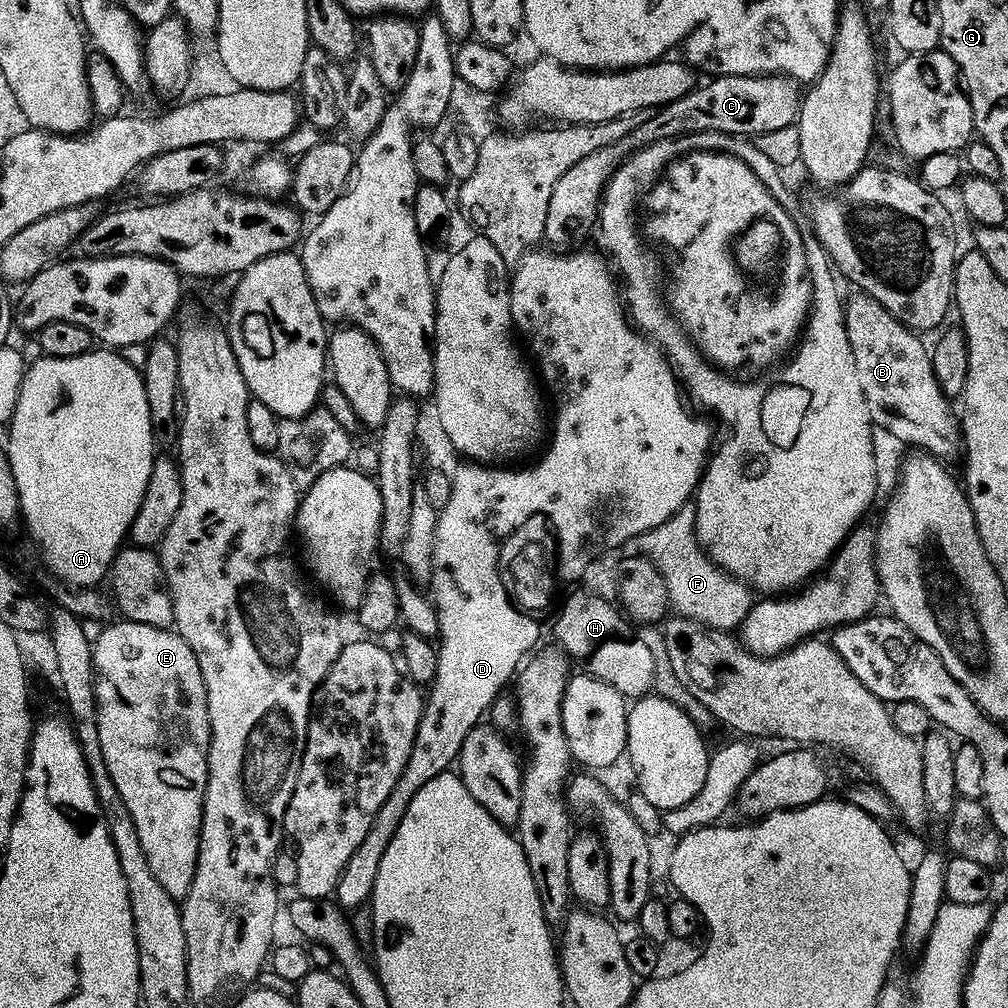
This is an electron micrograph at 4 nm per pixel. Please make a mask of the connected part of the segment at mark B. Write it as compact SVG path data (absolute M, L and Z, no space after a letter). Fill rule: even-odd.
M855 295L843 305L844 329L873 425L877 429L885 428L894 439L916 444L912 446L937 458L943 457L943 452L952 452L955 448L957 451L962 428L933 374L926 344L924 348L916 337L919 335L897 322L877 300Z

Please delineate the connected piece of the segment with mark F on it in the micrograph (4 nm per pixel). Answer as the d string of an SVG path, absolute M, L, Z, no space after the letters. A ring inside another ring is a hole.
M679 508L662 526L638 534L622 545L628 558L647 558L664 575L668 586L669 605L679 615L697 620L712 630L732 630L744 623L753 606L754 592L745 581L725 571L705 552L696 537L696 509Z

